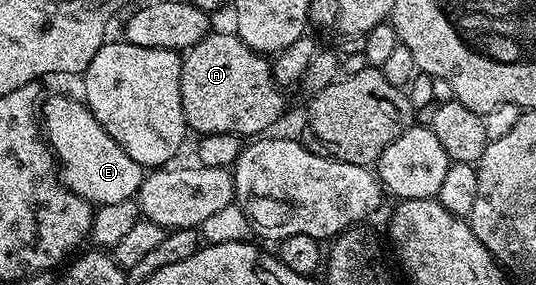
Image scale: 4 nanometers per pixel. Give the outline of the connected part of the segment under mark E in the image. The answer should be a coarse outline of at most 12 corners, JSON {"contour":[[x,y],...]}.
{"contour":[[81,98],[40,123],[60,182],[91,205],[135,198],[144,168]]}

